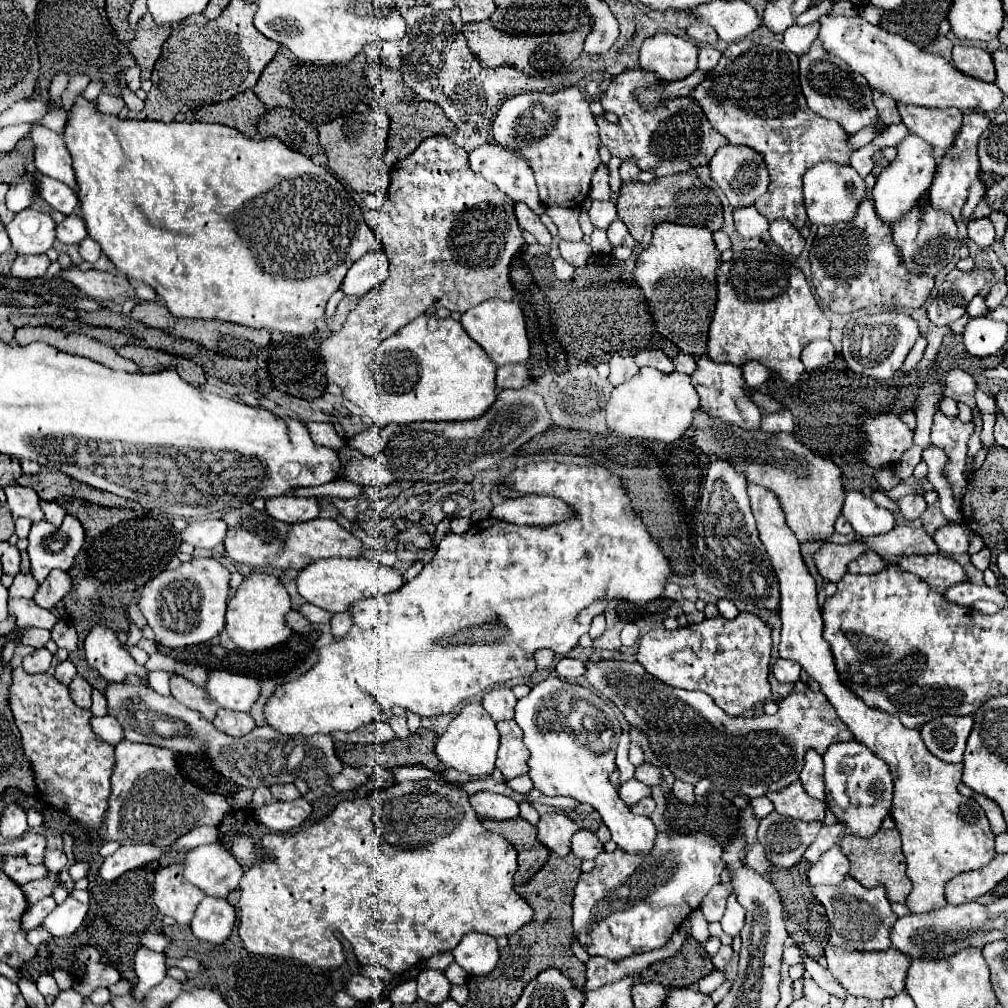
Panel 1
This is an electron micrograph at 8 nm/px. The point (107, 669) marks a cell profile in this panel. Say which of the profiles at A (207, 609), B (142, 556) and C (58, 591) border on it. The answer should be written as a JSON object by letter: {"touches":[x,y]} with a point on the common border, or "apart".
{"A":"apart","B":{"touches":[88,633]},"C":"apart"}

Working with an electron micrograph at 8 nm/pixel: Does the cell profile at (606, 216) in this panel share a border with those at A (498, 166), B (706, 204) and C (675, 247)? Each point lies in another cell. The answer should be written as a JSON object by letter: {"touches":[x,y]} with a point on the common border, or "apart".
{"A":"apart","B":{"touches":[615,209]},"C":"apart"}

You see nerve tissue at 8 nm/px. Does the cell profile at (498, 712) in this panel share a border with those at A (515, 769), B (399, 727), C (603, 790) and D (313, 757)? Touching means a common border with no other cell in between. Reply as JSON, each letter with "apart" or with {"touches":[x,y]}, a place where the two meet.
{"A":{"touches":[504,719]},"B":"apart","C":{"touches":[514,709]},"D":"apart"}

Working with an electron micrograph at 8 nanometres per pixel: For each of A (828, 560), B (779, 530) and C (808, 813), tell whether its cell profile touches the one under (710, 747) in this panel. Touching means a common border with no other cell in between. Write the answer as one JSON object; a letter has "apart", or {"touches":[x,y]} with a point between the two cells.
{"A":"apart","B":{"touches":[837,714]},"C":{"touches":[783,788]}}

